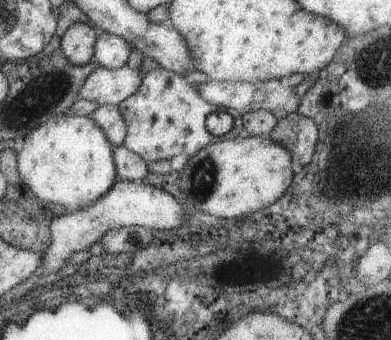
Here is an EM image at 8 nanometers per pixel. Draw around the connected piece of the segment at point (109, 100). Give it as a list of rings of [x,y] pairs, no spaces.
[[[127,64],[117,69],[100,66],[84,81],[79,98],[97,102],[99,106],[119,105],[139,89],[142,81],[139,69]]]

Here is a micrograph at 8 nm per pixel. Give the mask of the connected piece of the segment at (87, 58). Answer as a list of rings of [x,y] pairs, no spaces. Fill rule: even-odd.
[[[88,23],[69,26],[62,35],[60,50],[72,63],[83,65],[93,60],[94,45],[99,31]]]

